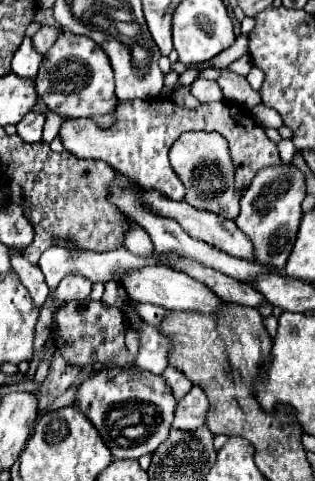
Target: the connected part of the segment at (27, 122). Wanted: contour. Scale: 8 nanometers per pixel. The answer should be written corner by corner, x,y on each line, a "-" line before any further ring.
29,112
29,114
25,114
25,116
17,122
17,134
19,134
21,140
25,140
27,144
39,142
39,140
41,140
43,124
45,124
45,116
43,116
43,114

